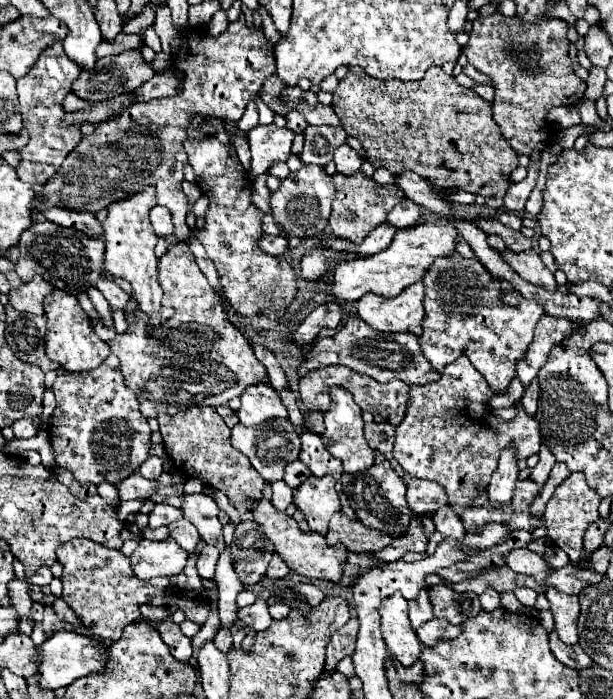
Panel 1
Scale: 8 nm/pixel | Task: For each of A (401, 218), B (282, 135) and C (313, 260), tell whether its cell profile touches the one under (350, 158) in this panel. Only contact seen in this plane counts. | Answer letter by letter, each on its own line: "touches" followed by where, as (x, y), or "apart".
A: apart
B: apart
C: apart

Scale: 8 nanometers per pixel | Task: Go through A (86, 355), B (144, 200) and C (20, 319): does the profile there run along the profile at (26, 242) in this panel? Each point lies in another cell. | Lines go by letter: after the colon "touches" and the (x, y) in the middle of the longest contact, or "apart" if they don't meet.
A: touches (67, 292)
B: touches (104, 253)
C: apart

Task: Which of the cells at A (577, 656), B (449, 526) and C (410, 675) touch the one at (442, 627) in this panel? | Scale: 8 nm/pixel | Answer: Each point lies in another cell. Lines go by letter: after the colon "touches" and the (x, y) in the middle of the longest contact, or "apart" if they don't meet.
A: apart
B: apart
C: apart

